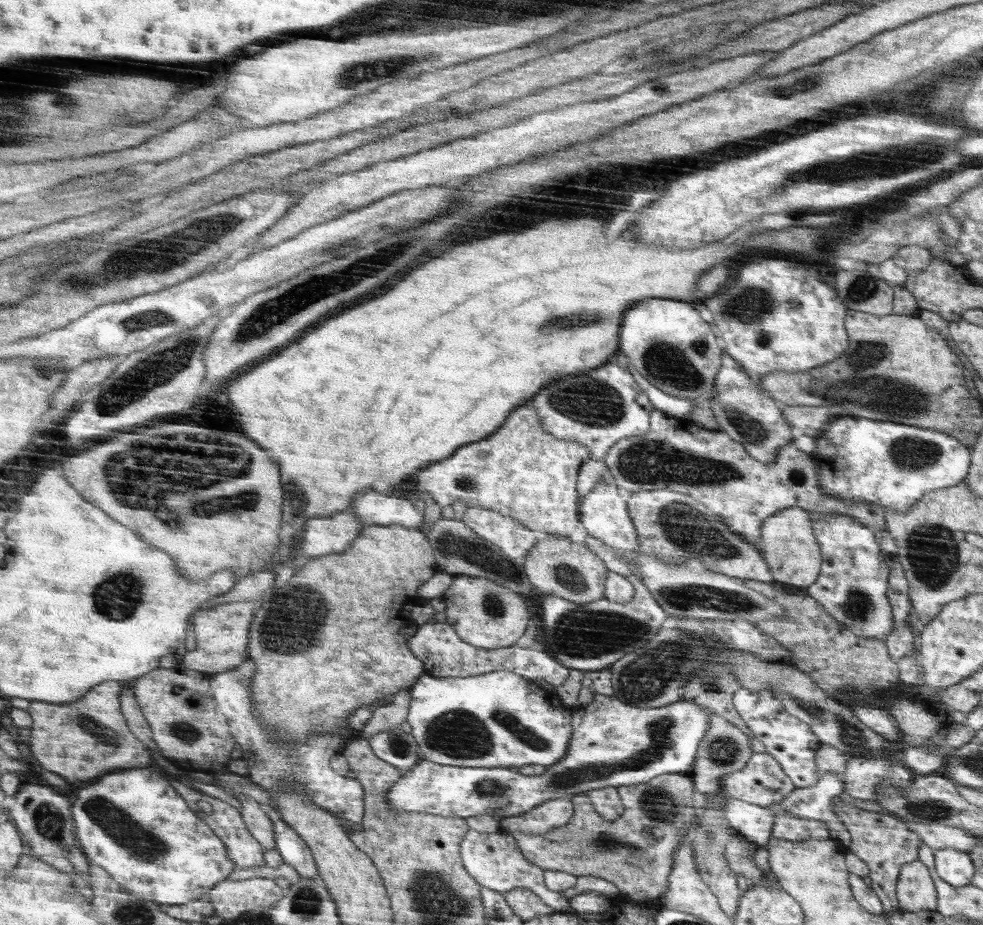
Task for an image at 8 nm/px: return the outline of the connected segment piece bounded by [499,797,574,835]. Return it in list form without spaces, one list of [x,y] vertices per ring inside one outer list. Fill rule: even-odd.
[[[570,797],[552,798],[526,813],[500,819],[499,828],[512,835],[514,831],[526,834],[546,833],[566,824],[573,815],[573,808]]]

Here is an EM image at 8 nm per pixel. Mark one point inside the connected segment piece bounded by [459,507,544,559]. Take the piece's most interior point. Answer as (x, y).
(515, 540)

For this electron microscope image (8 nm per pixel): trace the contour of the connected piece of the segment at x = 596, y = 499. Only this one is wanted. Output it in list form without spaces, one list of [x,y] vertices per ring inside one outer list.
[[[613,480],[598,482],[596,488],[582,500],[582,505],[579,508],[579,523],[589,536],[602,540],[607,546],[624,553],[624,555],[634,557],[639,552],[638,536],[632,519],[628,515],[627,502],[620,497],[618,487],[613,483]]]

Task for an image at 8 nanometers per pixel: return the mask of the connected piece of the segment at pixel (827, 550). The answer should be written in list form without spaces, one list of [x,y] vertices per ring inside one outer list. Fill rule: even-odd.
[[[844,513],[820,515],[814,525],[816,541],[823,553],[819,578],[805,588],[822,609],[860,637],[885,640],[894,626],[892,607],[886,595],[889,570],[874,532],[858,519]]]

